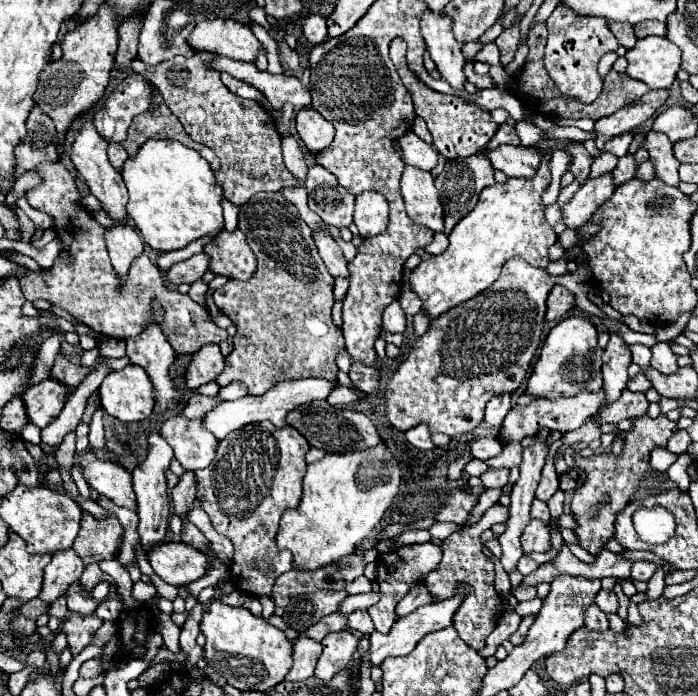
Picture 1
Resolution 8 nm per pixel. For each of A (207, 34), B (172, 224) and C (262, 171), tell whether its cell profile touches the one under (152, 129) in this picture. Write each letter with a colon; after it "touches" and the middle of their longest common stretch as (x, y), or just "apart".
A: apart
B: touches (165, 139)
C: touches (186, 131)

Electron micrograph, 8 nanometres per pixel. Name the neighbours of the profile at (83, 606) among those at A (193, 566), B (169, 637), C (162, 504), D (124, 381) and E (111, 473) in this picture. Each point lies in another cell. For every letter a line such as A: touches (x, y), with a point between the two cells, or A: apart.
A: apart
B: apart
C: apart
D: apart
E: apart

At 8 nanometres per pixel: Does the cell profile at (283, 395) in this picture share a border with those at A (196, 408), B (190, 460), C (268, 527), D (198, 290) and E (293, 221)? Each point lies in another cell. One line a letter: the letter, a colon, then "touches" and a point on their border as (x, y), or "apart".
A: touches (211, 409)
B: touches (209, 430)
C: touches (255, 423)
D: apart
E: touches (293, 379)

